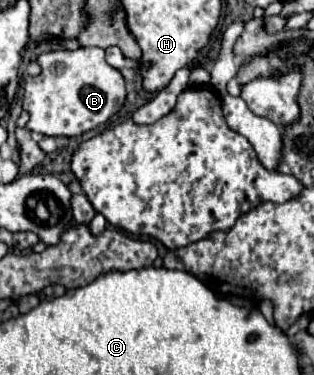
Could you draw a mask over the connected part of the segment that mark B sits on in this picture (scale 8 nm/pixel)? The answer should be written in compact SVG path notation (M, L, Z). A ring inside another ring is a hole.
M78 48L78 50L52 50L38 56L42 72L38 76L28 76L24 86L24 110L30 114L26 124L28 130L46 136L80 136L100 124L104 124L112 114L116 114L126 100L126 84L120 70L112 68L104 60L102 48Z

